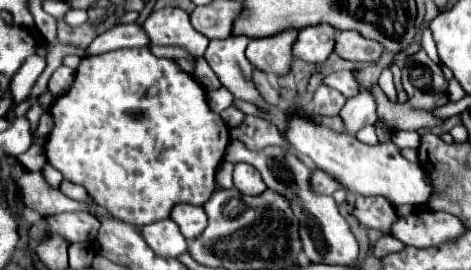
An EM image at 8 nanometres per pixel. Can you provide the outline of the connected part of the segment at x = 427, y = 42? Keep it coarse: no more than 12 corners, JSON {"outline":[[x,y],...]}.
{"outline":[[427,29],[421,39],[425,53],[441,65],[431,31]]}

